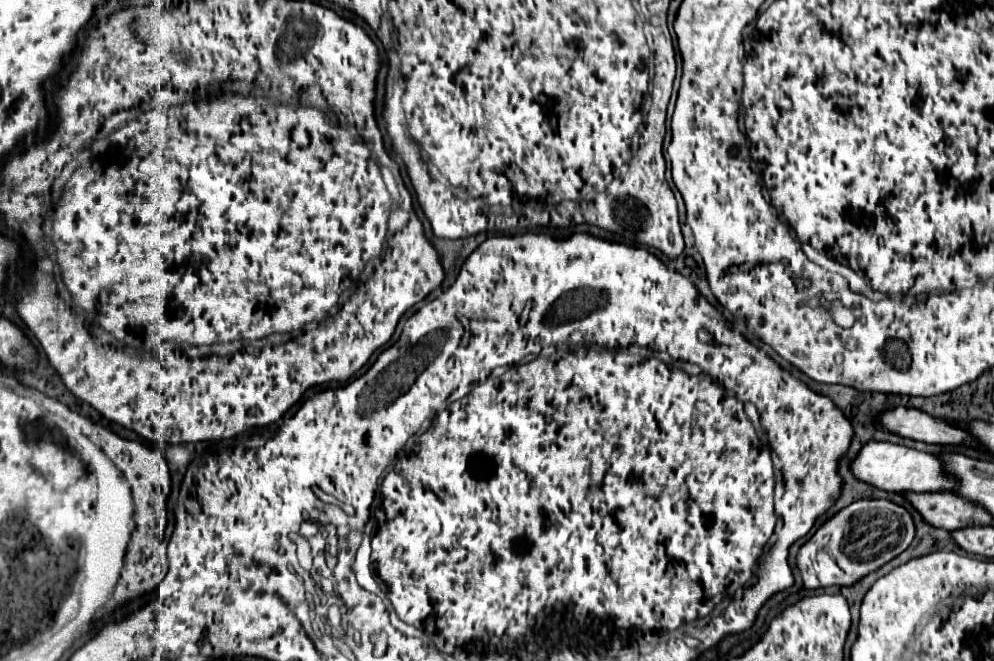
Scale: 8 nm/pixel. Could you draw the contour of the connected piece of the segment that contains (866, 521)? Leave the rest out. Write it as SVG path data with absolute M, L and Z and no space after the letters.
M886 499L856 501L832 519L828 519L814 537L798 551L798 569L804 579L804 587L818 589L830 585L854 585L868 573L880 569L884 563L898 557L910 547L916 537L912 515L902 505Z

